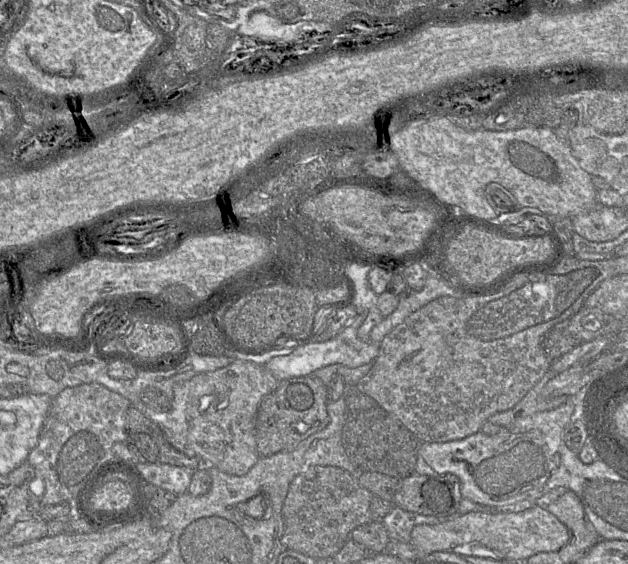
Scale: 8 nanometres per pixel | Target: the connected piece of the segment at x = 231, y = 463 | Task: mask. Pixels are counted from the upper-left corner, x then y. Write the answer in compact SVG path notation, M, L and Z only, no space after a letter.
M235 360L223 368L198 374L176 385L168 409L142 404L142 412L161 428L174 448L188 457L202 460L203 467L216 467L227 474L241 476L259 459L255 435L259 404L281 381L264 366Z

